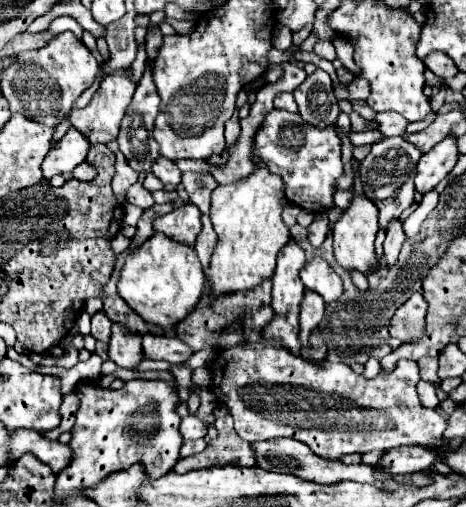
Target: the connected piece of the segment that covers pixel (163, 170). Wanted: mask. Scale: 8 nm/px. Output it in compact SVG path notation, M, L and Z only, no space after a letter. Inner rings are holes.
M161 158L153 164L153 174L163 182L163 184L173 184L177 186L181 182L181 170L167 158Z

